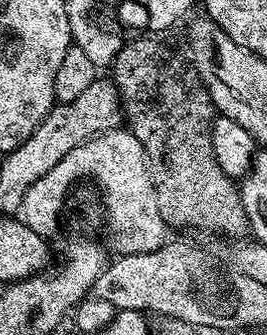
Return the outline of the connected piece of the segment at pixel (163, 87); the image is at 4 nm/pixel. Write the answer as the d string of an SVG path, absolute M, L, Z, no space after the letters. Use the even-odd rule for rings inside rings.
M129 38L111 65L110 78L120 94L122 119L127 130L142 141L150 177L154 181L154 193L158 197L158 213L172 229L193 227L196 231L209 231L212 235L247 236L250 228L246 209L242 209L237 180L222 173L222 165L218 165L218 157L214 157L212 121L217 118L218 112L210 93L185 60L183 63L166 44L159 43L156 40L159 38L150 38L154 39Z

